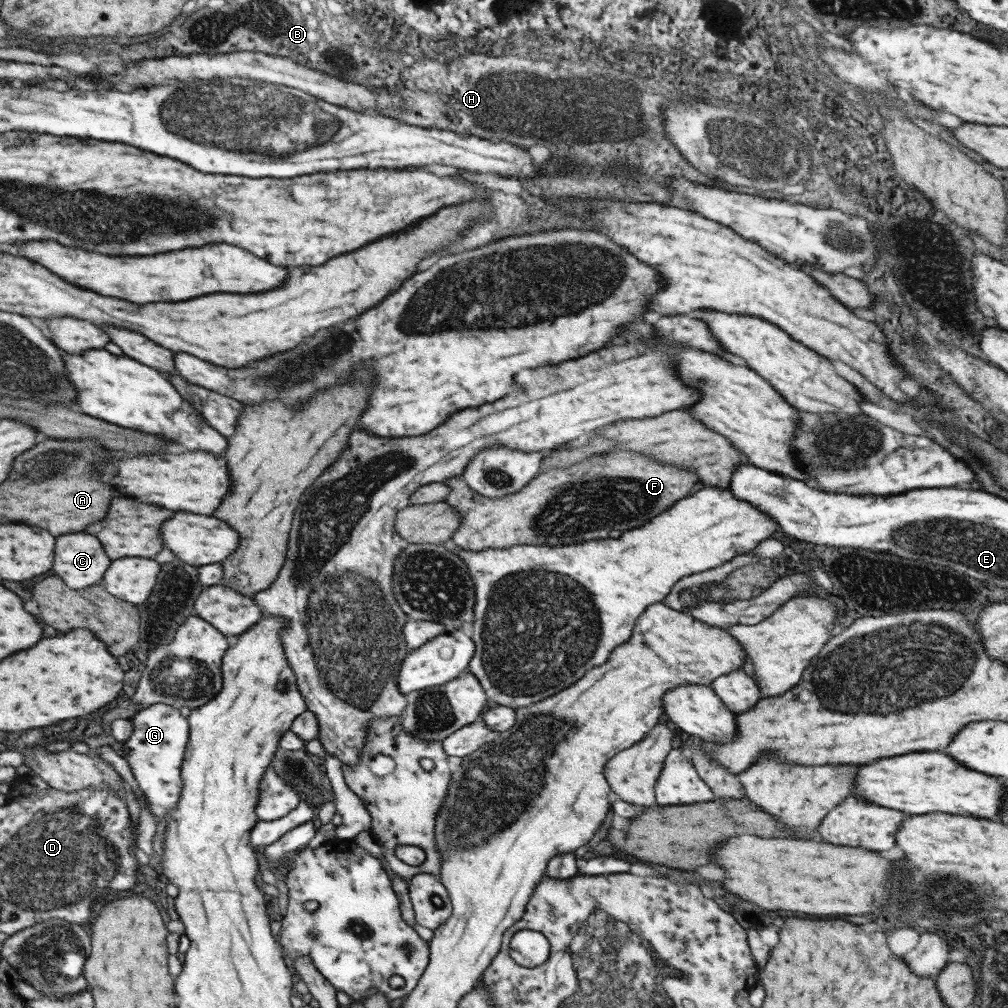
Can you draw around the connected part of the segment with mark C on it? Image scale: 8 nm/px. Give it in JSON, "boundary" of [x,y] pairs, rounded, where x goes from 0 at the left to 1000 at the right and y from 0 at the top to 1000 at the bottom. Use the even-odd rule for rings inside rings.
{"boundary":[[[76,528],[76,530],[59,532],[59,540],[55,540],[55,563],[51,563],[51,567],[57,569],[59,573],[66,575],[68,583],[80,585],[80,583],[94,580],[94,577],[98,579],[98,575],[101,575],[102,568],[108,560],[108,554],[104,552],[98,536],[86,528]]]}

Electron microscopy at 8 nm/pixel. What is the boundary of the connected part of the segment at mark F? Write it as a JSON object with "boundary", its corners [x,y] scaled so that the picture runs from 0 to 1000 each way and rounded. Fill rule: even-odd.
{"boundary":[[[624,445],[590,451],[564,464],[534,469],[515,488],[491,496],[473,491],[453,471],[438,478],[447,485],[440,498],[455,509],[456,516],[443,540],[477,548],[511,541],[550,543],[599,535],[606,526],[618,529],[642,520],[680,493],[690,478],[692,472],[686,465],[658,460]]]}

